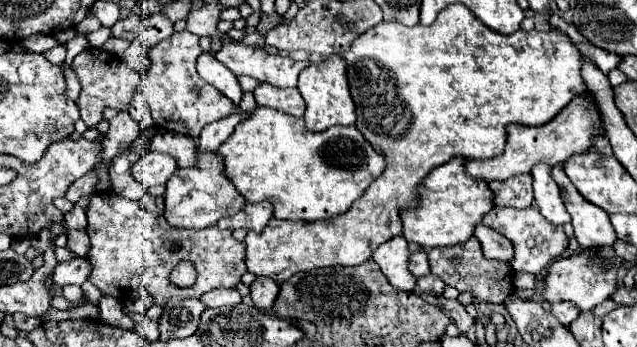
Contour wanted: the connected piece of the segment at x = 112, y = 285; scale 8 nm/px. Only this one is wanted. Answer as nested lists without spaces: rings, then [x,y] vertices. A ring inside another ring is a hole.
[[[116,193],[92,195],[88,211],[86,211],[86,215],[88,215],[86,233],[90,237],[88,261],[92,265],[89,281],[96,285],[102,293],[106,293],[114,299],[122,299],[124,295],[138,297],[140,293],[152,291],[152,297],[156,299],[158,305],[166,305],[172,297],[202,297],[206,291],[212,291],[218,287],[234,289],[236,283],[240,281],[240,277],[246,273],[244,243],[236,241],[232,237],[232,231],[220,231],[218,227],[206,227],[200,231],[192,231],[192,229],[170,229],[170,231],[166,231],[158,225],[160,207],[164,207],[164,197],[144,195],[144,199],[140,199],[140,201],[126,201],[124,197],[118,197]],[[180,261],[192,261],[196,265],[198,279],[192,287],[180,289],[180,287],[170,283],[170,273]]]

